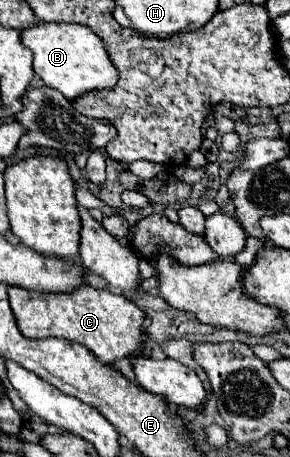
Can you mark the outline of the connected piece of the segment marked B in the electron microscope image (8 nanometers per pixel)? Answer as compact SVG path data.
M37 24L21 32L21 42L33 52L33 70L41 76L45 86L59 90L67 100L83 96L83 92L101 92L115 88L119 72L107 56L99 36L81 24Z

